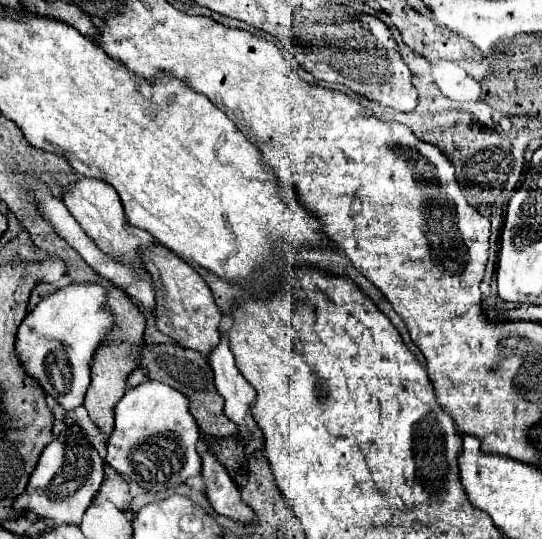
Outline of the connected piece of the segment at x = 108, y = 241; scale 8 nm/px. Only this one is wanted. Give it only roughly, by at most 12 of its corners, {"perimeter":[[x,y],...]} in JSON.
{"perimeter":[[99,179],[69,185],[63,203],[83,231],[127,263],[157,243],[127,223],[121,199]]}

